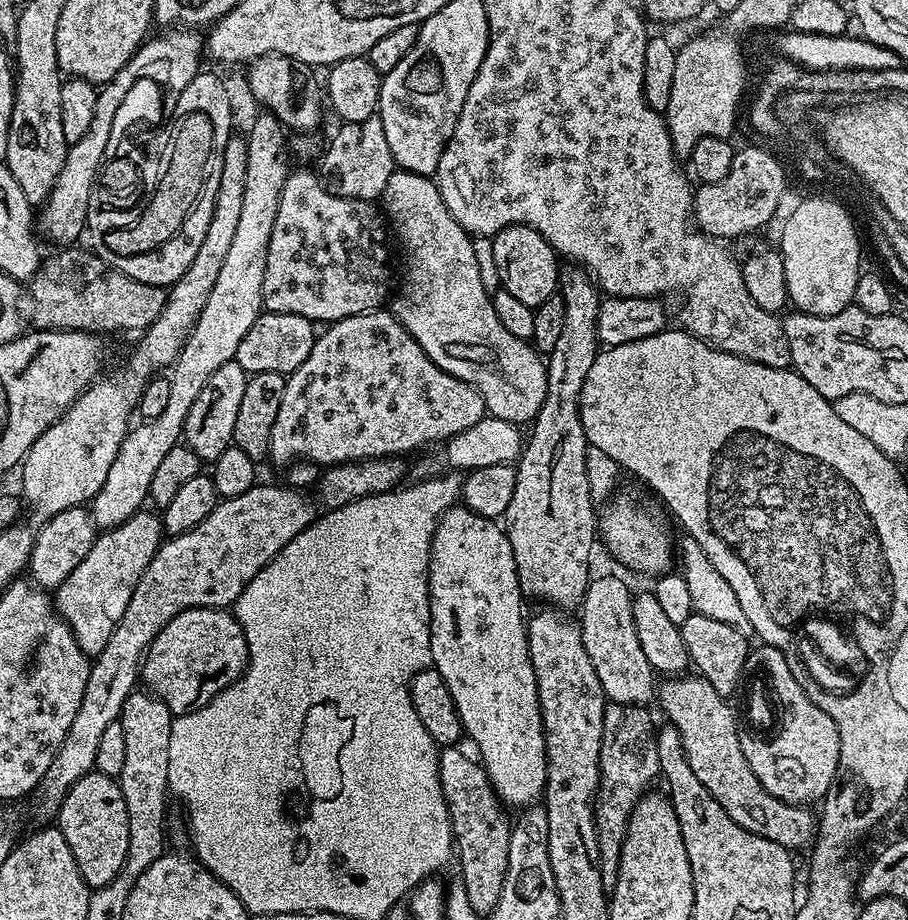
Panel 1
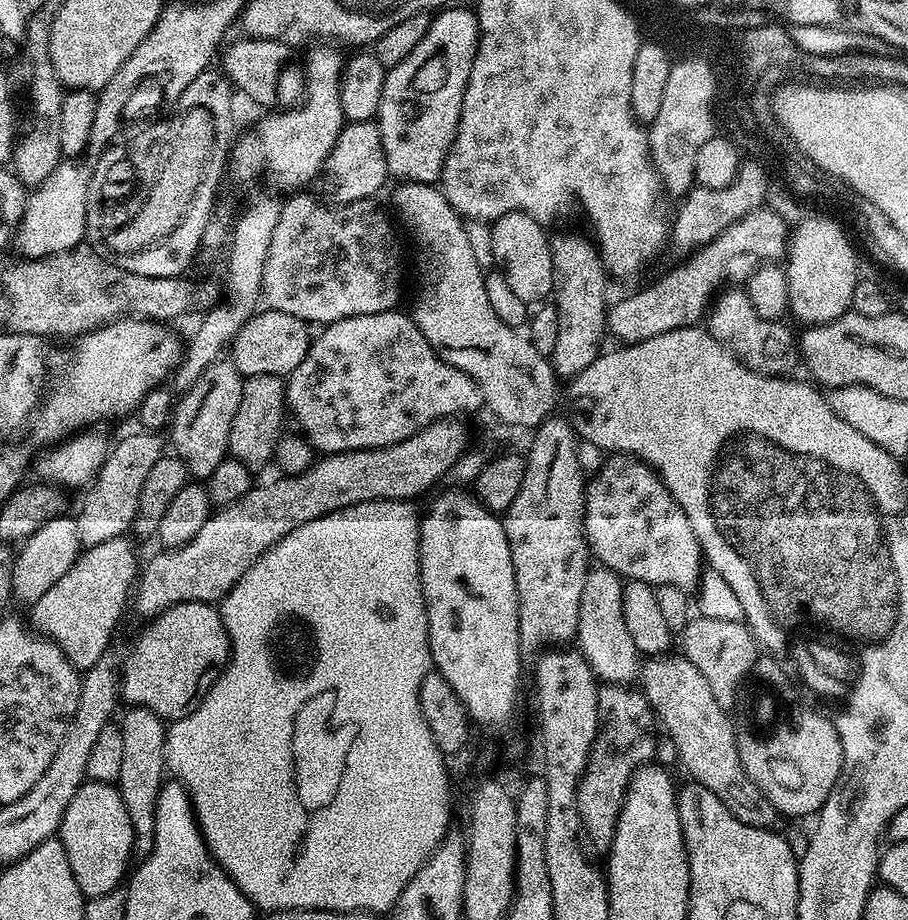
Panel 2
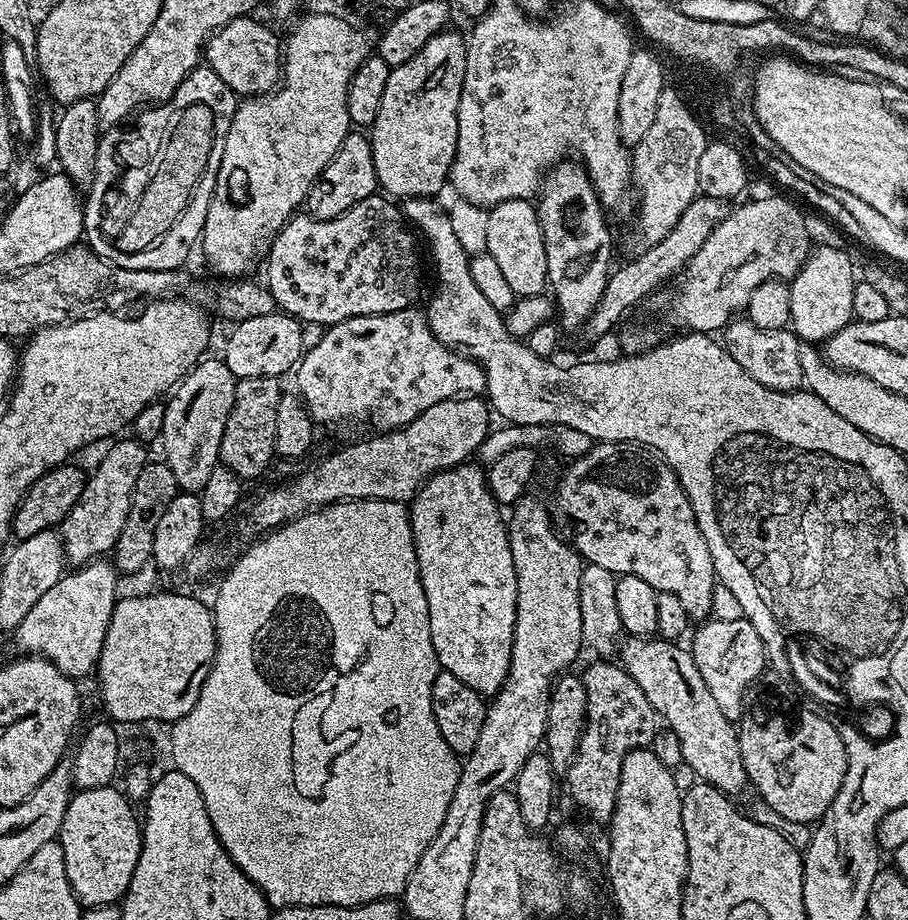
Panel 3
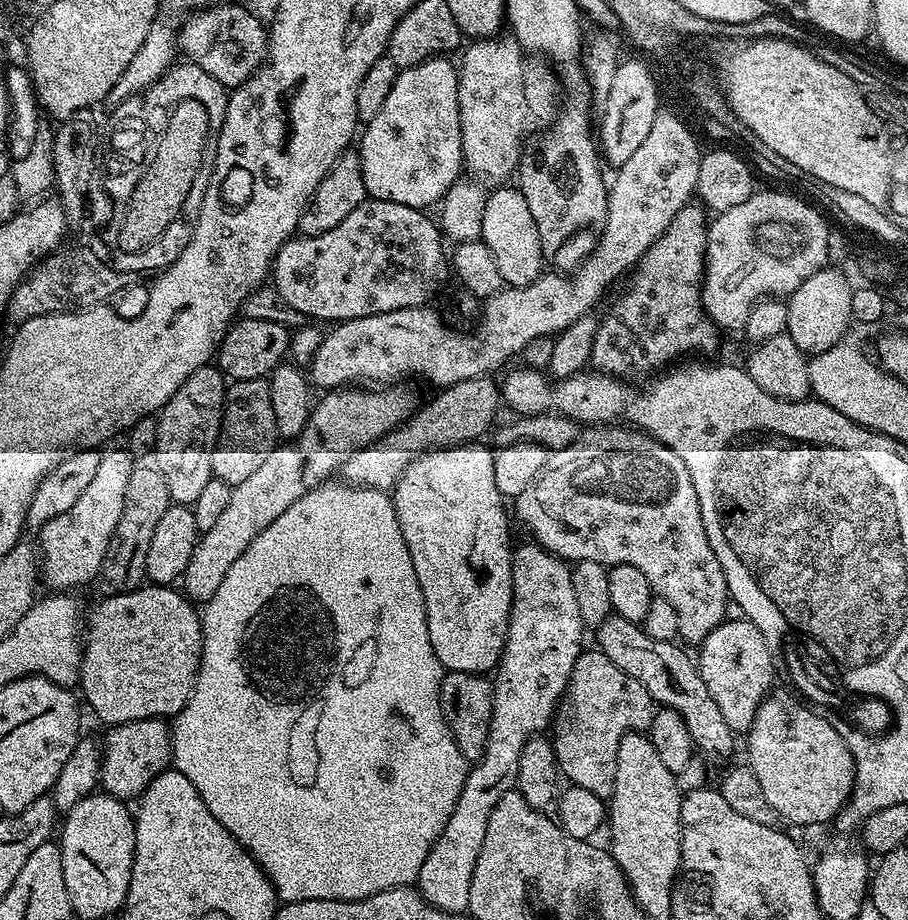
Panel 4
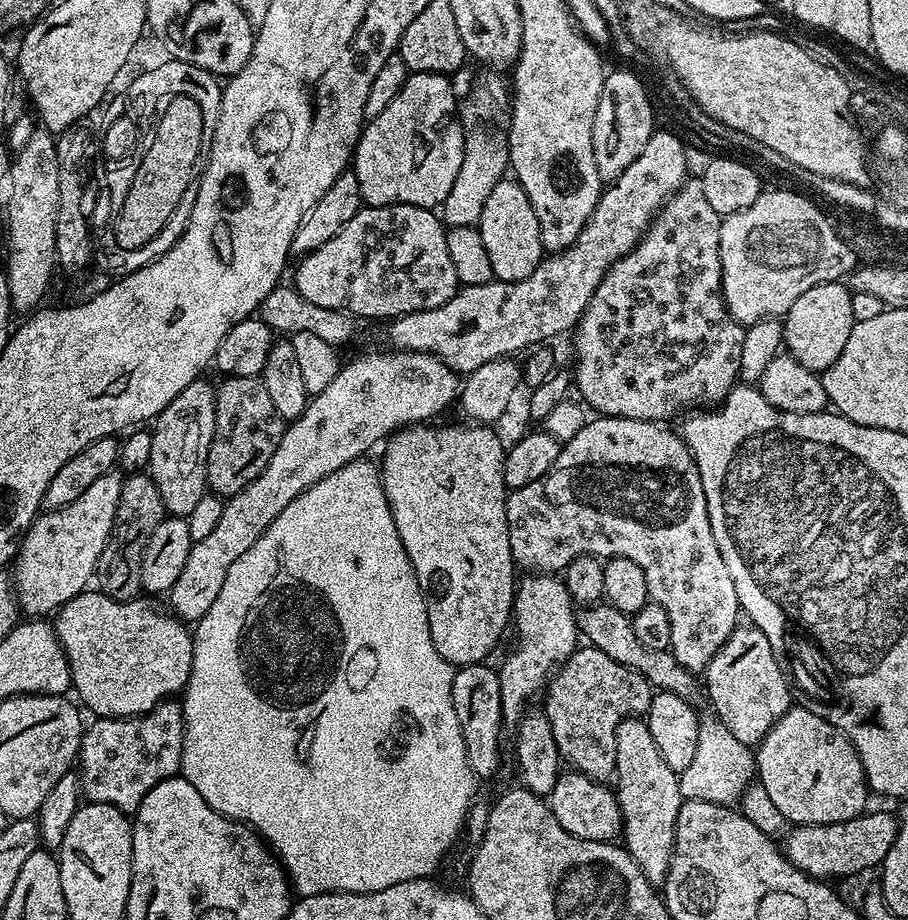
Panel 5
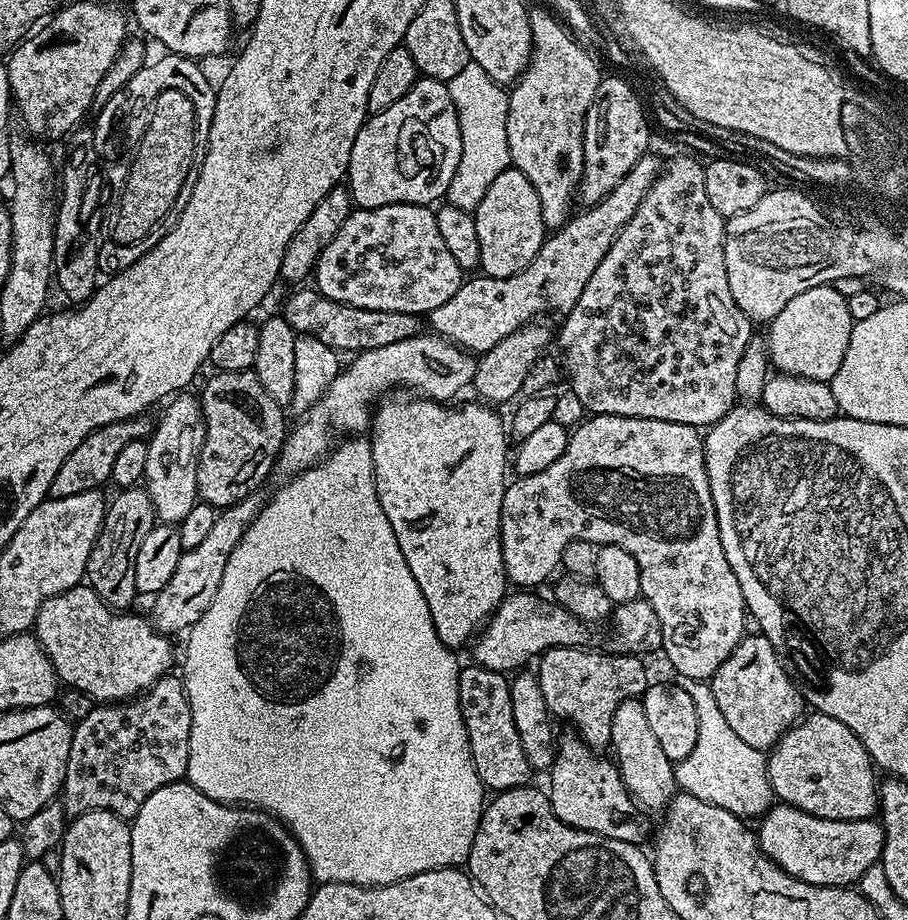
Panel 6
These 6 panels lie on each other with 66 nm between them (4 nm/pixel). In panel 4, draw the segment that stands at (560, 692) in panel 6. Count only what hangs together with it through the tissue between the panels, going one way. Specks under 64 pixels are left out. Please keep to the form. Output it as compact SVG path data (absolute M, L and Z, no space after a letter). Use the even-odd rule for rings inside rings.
M581 651L578 662L574 662L568 690L554 717L556 736L551 737L551 742L561 777L568 779L569 785L608 798L614 790L614 770L618 770L618 744L628 732L651 729L654 701L638 678L630 678L626 670L618 670L606 654L588 651Z

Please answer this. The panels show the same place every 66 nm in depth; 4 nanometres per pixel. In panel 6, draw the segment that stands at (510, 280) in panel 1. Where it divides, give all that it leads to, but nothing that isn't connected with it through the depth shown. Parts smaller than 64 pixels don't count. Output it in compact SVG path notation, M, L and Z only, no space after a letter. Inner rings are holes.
M509 166L494 178L486 198L478 202L474 213L478 226L478 250L480 251L479 271L486 276L510 278L518 274L538 254L546 239L546 229L542 218L542 206L530 178L522 170Z

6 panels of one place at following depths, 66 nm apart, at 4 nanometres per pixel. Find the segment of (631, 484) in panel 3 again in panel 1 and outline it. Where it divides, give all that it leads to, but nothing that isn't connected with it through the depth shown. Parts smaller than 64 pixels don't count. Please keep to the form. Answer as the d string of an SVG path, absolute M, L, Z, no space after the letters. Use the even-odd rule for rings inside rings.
M622 492L613 495L607 501L608 513L599 517L598 532L602 537L602 544L608 547L609 554L622 567L629 568L632 572L641 572L644 576L655 578L673 571L672 559L675 556L677 559L678 552L677 549L676 552L672 549L673 525L669 517L655 503L644 505L642 501L635 500L630 493Z

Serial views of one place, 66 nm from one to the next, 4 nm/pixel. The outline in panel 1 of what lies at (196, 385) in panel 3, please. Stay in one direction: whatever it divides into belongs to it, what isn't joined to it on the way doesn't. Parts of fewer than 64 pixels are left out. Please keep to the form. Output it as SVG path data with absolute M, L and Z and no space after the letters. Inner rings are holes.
M235 359L226 362L226 366L218 366L218 370L210 374L210 379L206 381L206 386L202 386L194 406L190 406L182 440L187 448L198 454L201 462L217 460L224 451L233 447L234 421L238 419L238 409L242 406L242 393L246 391L248 377L249 373L244 372Z

